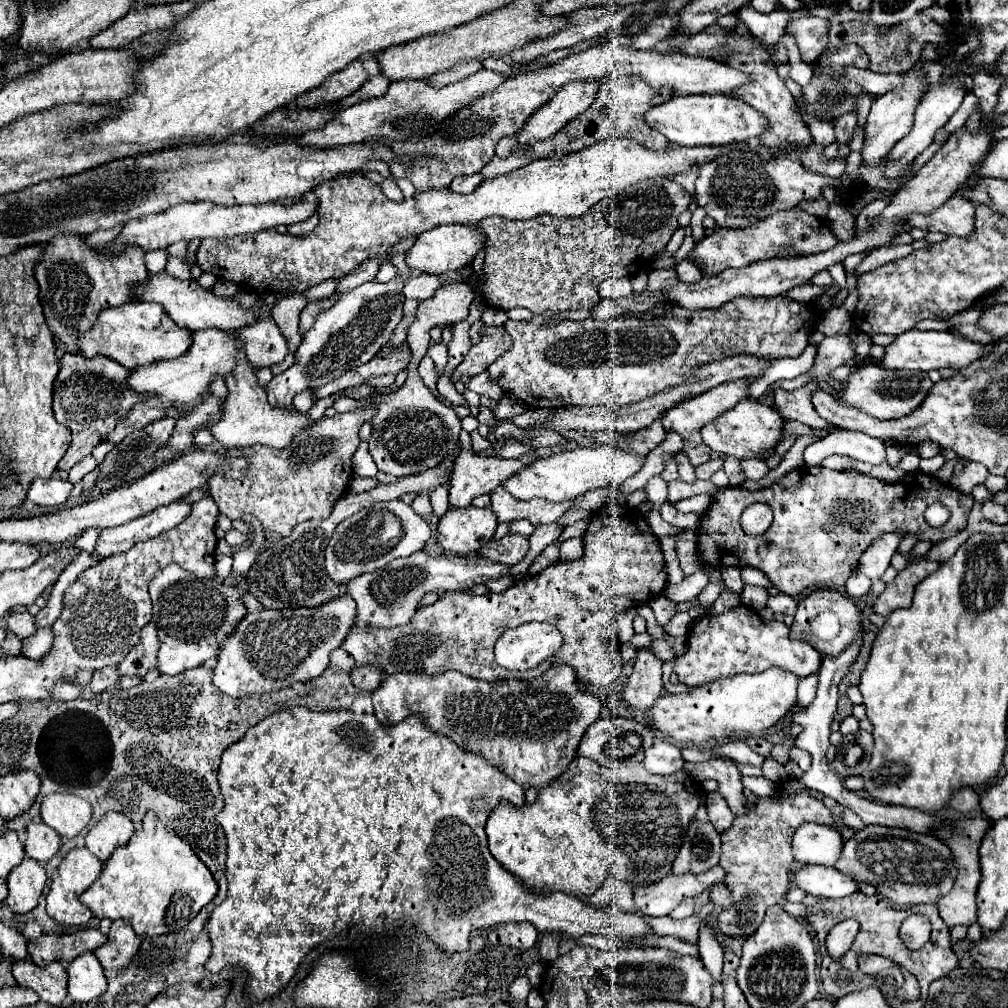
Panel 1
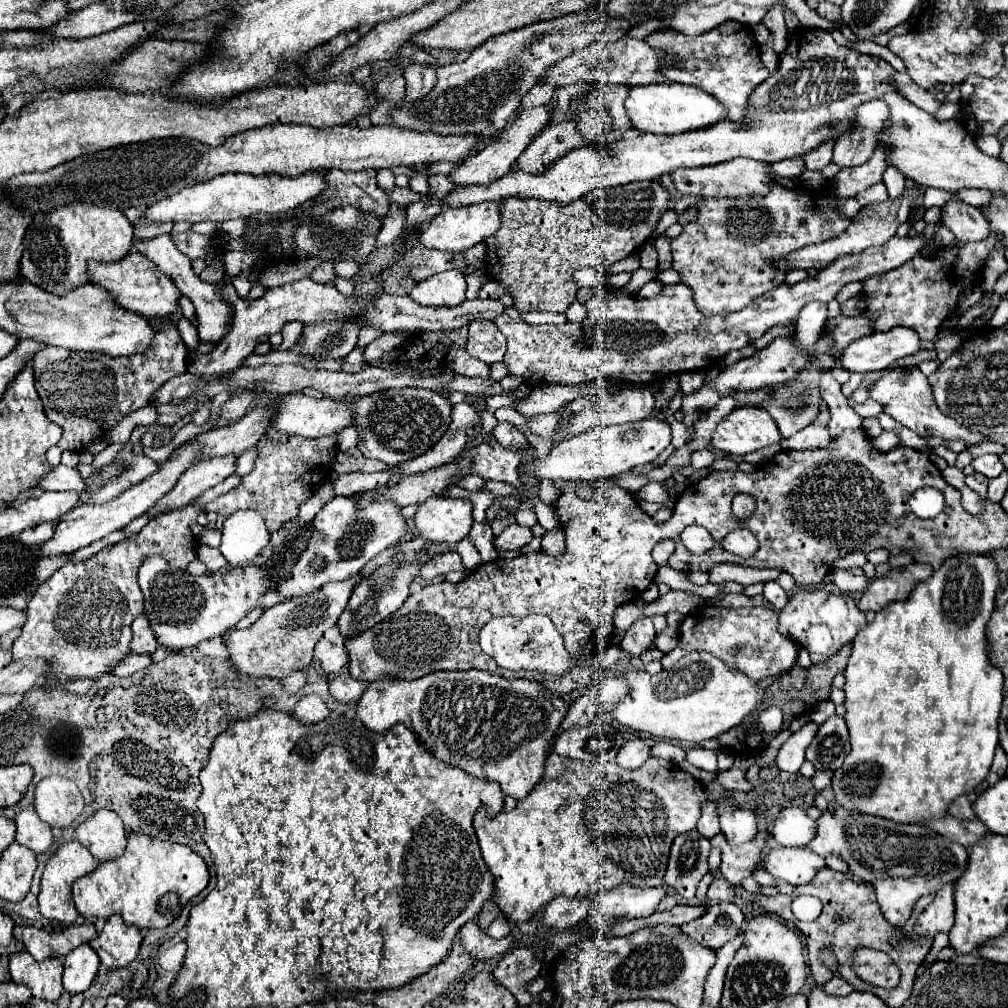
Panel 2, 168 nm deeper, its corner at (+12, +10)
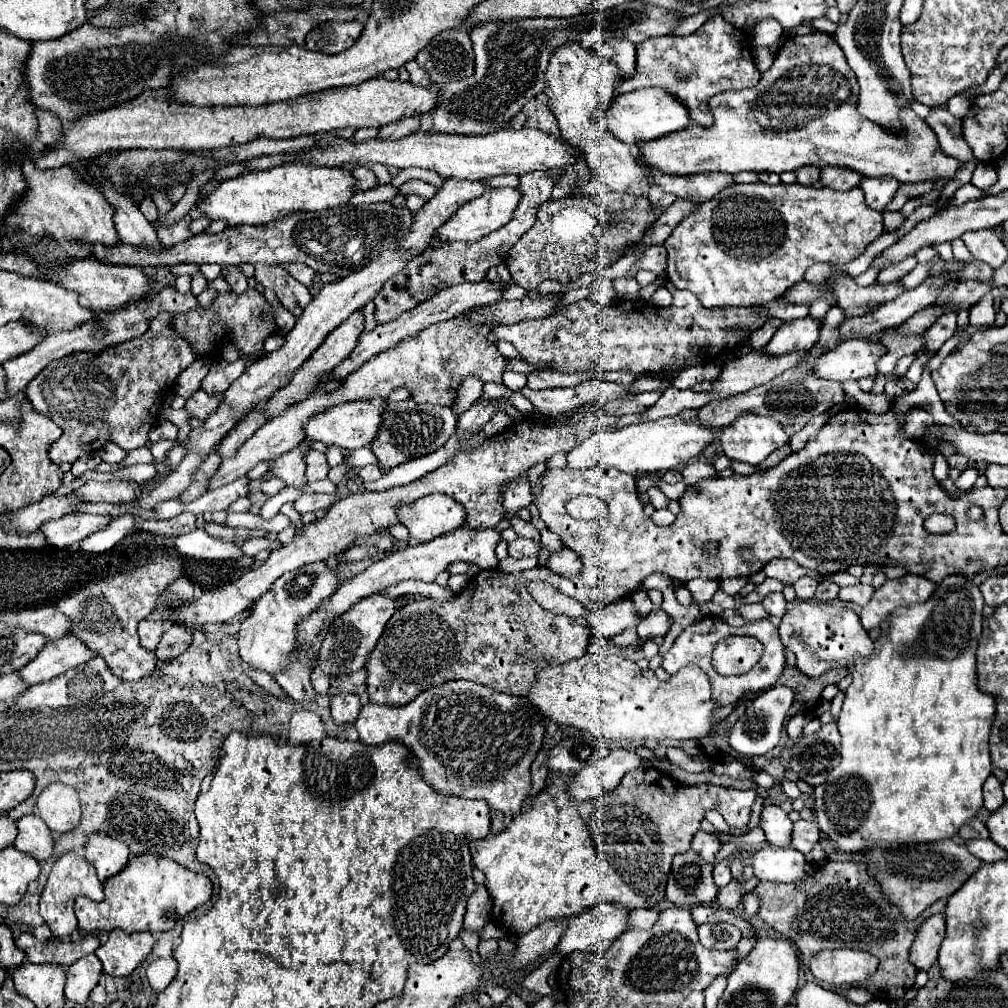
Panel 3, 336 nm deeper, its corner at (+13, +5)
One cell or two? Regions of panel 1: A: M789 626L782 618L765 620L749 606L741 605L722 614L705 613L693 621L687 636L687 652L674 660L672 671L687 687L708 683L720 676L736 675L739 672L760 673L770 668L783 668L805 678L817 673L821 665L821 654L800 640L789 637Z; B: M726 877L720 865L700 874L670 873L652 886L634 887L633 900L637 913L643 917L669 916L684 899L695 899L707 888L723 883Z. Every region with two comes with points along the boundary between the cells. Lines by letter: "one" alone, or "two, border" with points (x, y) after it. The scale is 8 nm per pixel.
A: one
B: one

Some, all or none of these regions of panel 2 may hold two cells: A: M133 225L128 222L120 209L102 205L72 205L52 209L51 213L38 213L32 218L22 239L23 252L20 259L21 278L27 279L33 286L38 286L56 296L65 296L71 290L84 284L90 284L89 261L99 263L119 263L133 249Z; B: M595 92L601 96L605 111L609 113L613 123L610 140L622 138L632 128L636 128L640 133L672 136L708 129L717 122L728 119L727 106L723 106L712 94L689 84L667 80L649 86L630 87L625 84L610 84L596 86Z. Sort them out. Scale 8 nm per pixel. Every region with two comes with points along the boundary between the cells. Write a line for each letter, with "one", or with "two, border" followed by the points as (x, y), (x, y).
A: one
B: two, border (631, 87), (624, 101), (624, 109), (633, 127)

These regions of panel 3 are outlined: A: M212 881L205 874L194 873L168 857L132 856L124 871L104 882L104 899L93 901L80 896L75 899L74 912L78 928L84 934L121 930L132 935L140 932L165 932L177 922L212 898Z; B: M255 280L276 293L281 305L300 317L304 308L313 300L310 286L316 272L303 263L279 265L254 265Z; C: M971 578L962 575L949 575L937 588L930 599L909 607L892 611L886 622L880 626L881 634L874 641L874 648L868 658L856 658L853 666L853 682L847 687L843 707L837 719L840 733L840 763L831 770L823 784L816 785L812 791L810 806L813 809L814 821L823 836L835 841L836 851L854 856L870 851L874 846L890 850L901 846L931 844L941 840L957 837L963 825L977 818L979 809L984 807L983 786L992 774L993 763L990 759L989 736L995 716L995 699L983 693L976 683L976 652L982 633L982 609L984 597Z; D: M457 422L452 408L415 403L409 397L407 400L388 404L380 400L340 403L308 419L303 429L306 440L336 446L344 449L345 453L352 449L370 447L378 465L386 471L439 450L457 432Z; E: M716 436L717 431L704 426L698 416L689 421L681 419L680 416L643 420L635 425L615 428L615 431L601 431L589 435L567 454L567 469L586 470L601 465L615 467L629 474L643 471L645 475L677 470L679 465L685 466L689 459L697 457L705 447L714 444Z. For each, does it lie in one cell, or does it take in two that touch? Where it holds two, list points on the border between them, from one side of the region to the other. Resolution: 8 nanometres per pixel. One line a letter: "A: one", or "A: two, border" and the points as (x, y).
A: one
B: two, border (283, 265), (293, 278), (309, 287)
C: one
D: two, border (388, 404), (382, 416), (381, 427), (370, 443), (370, 446)
E: one

